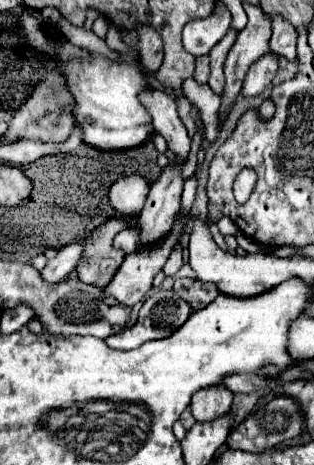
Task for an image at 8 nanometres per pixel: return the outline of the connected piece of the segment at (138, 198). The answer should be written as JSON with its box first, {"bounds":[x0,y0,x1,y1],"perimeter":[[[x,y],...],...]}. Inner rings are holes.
{"bounds":[110,175,150,221],"perimeter":[[[136,175],[118,179],[116,185],[110,187],[110,205],[116,209],[116,219],[124,219],[130,221],[132,215],[138,215],[144,201],[146,201],[146,193],[150,185]]]}

